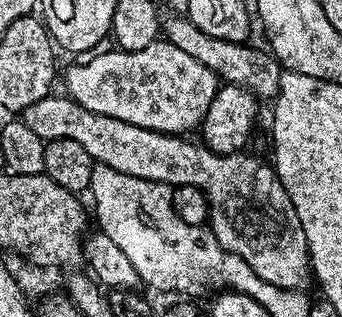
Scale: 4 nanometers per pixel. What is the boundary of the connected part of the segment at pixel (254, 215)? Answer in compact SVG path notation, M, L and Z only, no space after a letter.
M52 95L33 103L33 107L24 109L21 120L40 137L44 143L53 139L73 139L73 143L81 143L85 151L89 151L92 161L113 167L113 171L121 171L125 175L133 175L137 179L154 181L168 187L192 185L206 194L210 205L209 228L215 238L233 255L245 259L249 267L258 277L267 283L273 283L282 289L304 288L303 284L312 280L311 256L307 250L305 231L301 227L301 219L293 207L293 199L285 191L274 168L267 165L251 151L237 153L215 153L202 143L187 141L186 136L158 133L145 127L137 127L133 123L125 123L121 119L113 119L109 115L101 115L89 111L72 101L66 95Z

